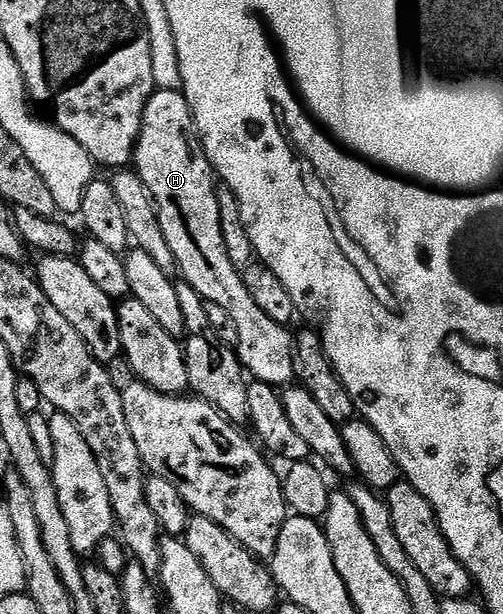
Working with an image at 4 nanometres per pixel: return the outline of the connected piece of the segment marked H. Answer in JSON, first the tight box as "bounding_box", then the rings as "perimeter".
{"bounding_box":[133,90,295,389],"perimeter":[[[154,90],[147,101],[143,113],[141,136],[137,139],[137,150],[133,153],[133,163],[139,177],[143,177],[143,185],[151,193],[157,205],[159,225],[163,225],[163,237],[167,237],[167,245],[171,245],[171,253],[175,253],[177,270],[180,278],[195,289],[205,302],[214,302],[230,311],[235,321],[235,330],[239,333],[239,341],[235,346],[241,366],[256,382],[266,383],[278,389],[284,389],[294,382],[295,374],[295,335],[286,324],[271,321],[259,305],[255,305],[255,297],[247,293],[242,272],[231,265],[231,257],[227,257],[227,245],[223,245],[223,229],[219,221],[219,201],[217,200],[218,180],[211,161],[207,157],[205,147],[201,144],[201,134],[197,132],[197,122],[191,113],[191,105],[187,105],[185,92]]]}

